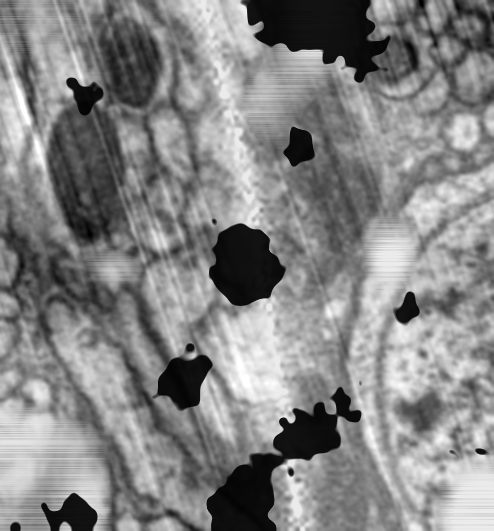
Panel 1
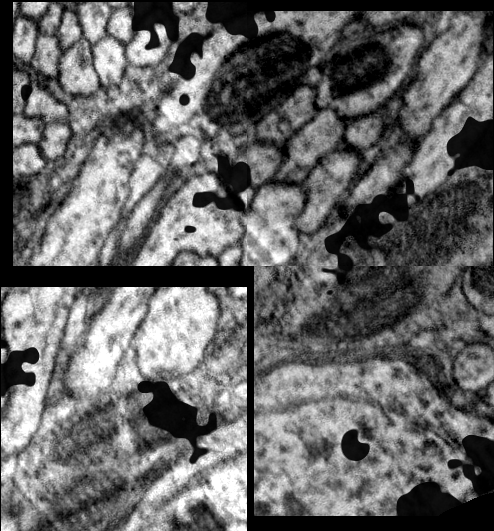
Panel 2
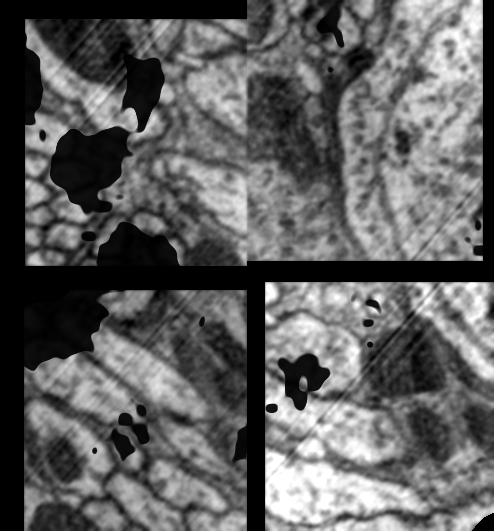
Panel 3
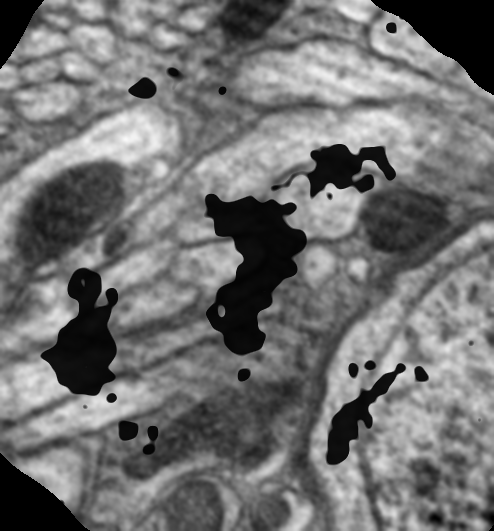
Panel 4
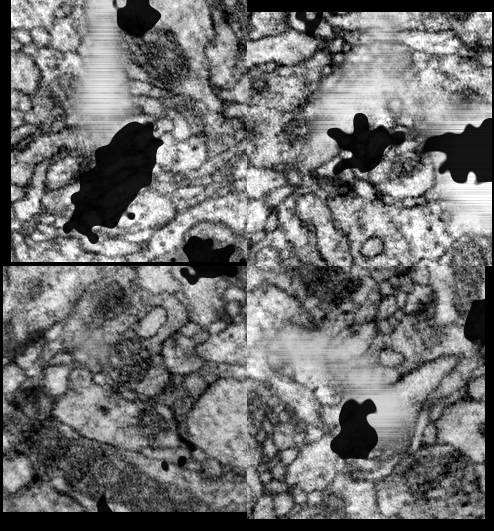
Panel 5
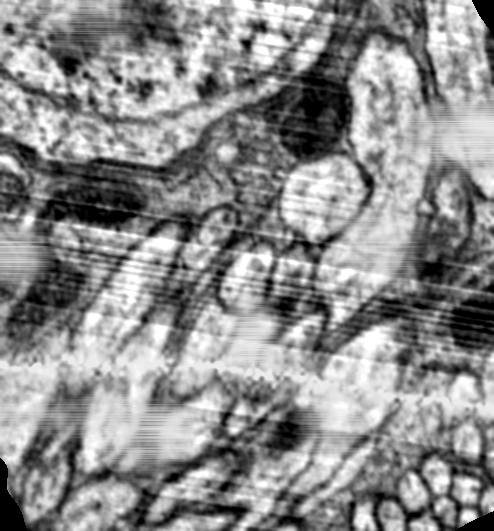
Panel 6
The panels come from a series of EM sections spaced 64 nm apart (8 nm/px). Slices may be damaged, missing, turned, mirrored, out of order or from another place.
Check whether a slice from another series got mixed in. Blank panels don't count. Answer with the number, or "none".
5

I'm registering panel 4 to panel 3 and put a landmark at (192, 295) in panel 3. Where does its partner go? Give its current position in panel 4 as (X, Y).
(109, 499)

